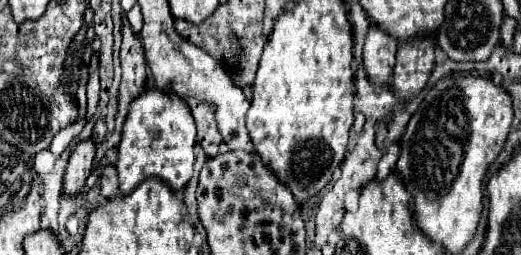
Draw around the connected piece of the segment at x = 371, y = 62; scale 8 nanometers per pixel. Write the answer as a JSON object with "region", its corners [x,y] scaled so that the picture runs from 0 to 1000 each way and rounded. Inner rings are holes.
{"region":[[[712,94],[701,149],[701,188],[697,188],[697,251],[716,322],[724,329],[750,322],[762,173],[766,173],[762,149],[754,149],[727,102]]]}

